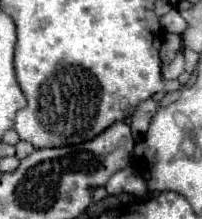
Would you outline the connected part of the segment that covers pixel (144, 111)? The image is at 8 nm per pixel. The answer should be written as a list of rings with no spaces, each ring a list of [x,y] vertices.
[[[148,98],[148,100],[144,100],[144,102],[136,108],[136,112],[132,114],[132,124],[130,124],[130,128],[132,128],[132,136],[134,136],[136,142],[146,136],[148,126],[150,126],[156,110],[158,110],[158,104],[156,104],[152,98]]]

